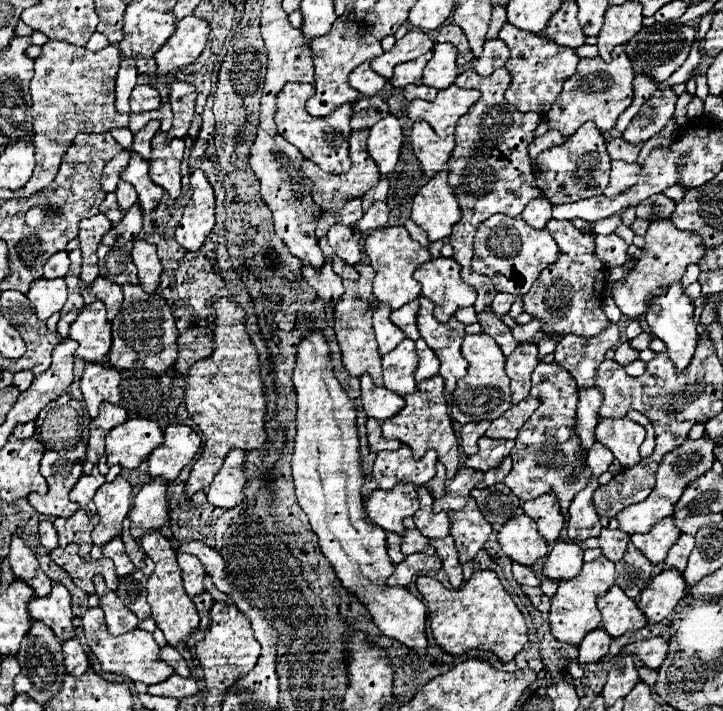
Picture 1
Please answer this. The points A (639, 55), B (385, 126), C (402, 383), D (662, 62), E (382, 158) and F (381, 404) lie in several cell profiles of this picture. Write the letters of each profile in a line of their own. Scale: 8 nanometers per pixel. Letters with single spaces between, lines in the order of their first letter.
A D
B E
C
F

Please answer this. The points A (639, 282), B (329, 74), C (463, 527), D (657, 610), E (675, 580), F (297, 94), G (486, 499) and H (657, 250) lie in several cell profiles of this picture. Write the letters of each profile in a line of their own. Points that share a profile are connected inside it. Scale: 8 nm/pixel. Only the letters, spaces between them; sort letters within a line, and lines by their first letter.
A H
B
C
D E
F
G

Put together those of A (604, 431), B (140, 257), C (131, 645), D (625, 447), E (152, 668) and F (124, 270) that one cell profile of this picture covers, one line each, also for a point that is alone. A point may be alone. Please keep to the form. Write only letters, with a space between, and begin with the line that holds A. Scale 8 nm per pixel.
A D
B
C E
F

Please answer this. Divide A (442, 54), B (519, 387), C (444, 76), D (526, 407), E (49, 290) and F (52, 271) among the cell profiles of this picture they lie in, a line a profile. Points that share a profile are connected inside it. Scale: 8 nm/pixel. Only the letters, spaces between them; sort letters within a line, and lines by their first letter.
A C
B
D
E
F

